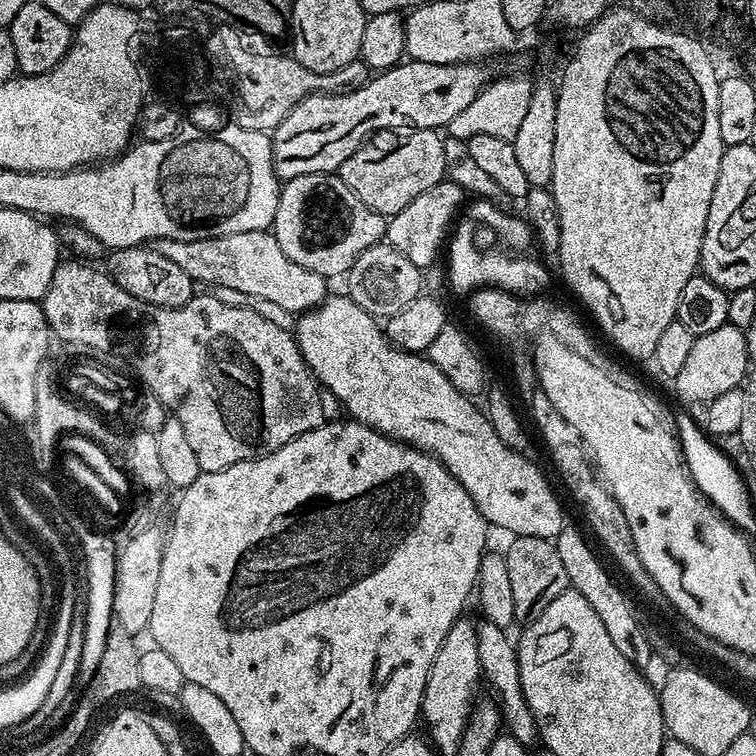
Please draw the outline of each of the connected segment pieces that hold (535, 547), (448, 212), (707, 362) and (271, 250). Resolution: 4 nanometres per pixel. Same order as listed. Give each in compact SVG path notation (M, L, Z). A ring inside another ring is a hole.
M517 536L511 542L513 544L506 551L504 561L506 571L510 574L514 614L517 625L527 626L542 618L550 602L554 602L558 594L569 591L570 585L566 566L562 566L562 558L558 558L558 550L553 541L537 536Z
M447 178L438 181L434 186L430 186L430 190L426 190L426 194L418 194L418 198L410 202L410 206L398 210L398 214L394 214L387 221L387 243L392 244L394 250L402 250L402 254L406 254L406 258L410 258L414 266L418 266L421 270L428 270L428 267L435 262L436 255L439 252L441 255L449 239L450 229L458 213L465 207L464 198L466 198L465 190L454 181ZM456 211L458 211L457 214Z
M732 324L718 326L718 330L710 330L710 334L696 337L694 346L690 346L690 354L682 365L682 370L674 378L676 392L687 403L704 402L718 398L718 394L726 394L726 390L734 390L743 385L750 367L746 332Z
M250 230L246 234L226 234L194 242L158 240L154 247L162 258L170 258L170 262L190 274L197 285L231 286L233 290L242 290L242 294L254 294L257 301L269 300L284 312L309 312L318 307L330 292L329 281L314 274L314 270L306 270L306 266L298 266L298 262L290 262L282 246L278 246L276 237L268 230Z

